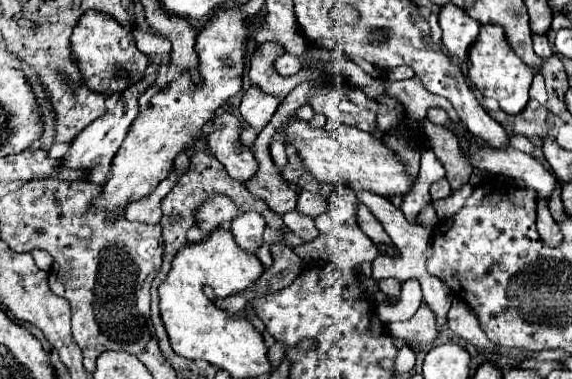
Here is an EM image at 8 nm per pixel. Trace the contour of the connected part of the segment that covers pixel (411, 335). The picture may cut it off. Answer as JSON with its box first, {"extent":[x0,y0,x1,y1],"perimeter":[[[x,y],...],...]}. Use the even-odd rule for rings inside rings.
{"extent":[389,305,437,345],"perimeter":[[[421,305],[411,319],[401,323],[391,323],[389,329],[393,337],[399,337],[403,341],[413,341],[413,345],[433,343],[437,337],[435,313],[427,305]]]}

